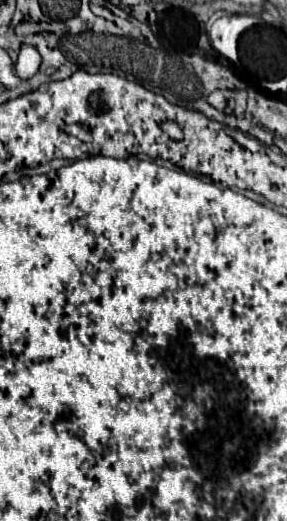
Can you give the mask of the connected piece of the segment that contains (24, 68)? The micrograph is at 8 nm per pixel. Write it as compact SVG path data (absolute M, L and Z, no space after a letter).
M22 45L18 61L16 61L16 73L20 79L30 79L32 75L36 75L38 67L40 67L40 53L32 47L32 45Z

